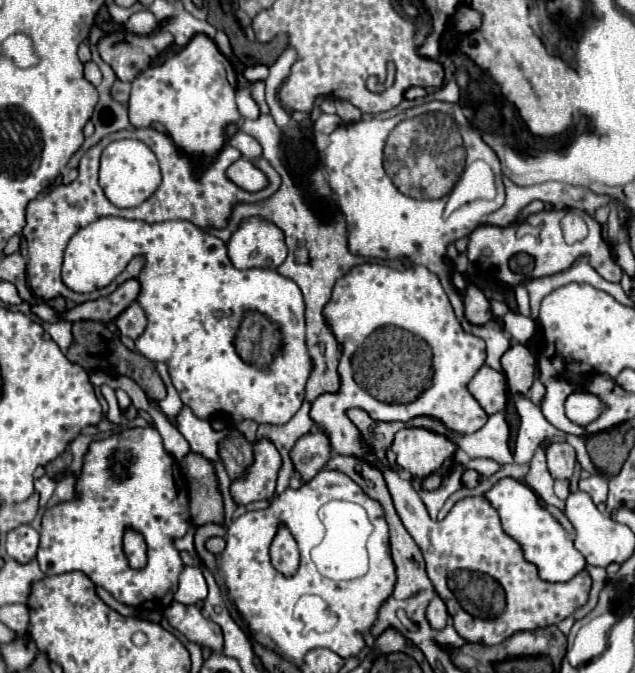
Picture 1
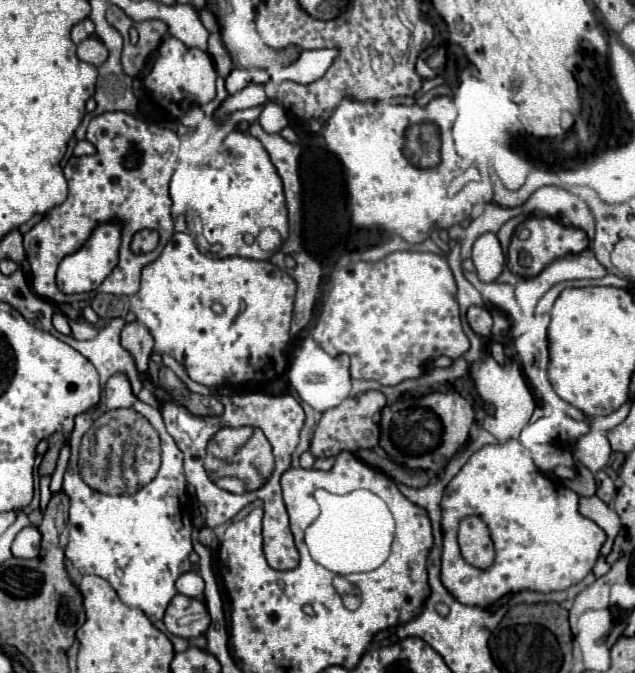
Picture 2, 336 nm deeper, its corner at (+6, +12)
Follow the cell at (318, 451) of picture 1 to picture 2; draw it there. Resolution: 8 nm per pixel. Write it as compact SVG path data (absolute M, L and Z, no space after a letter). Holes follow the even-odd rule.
M368 390L358 396L348 396L340 406L330 408L322 414L322 420L318 422L318 428L312 436L310 452L312 456L338 456L342 450L356 452L360 448L374 448L378 446L380 430L378 430L378 416L380 410L386 406L386 398L378 390Z

